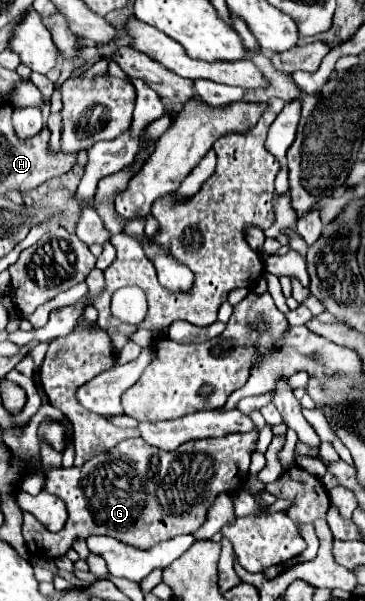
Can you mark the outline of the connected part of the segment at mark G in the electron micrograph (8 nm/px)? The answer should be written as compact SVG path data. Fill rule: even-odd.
M232 433L226 437L218 437L218 439L186 441L184 445L180 445L180 449L168 453L168 451L150 447L142 439L124 439L114 449L88 459L82 467L54 469L46 475L44 489L58 495L66 503L68 523L64 525L64 529L60 533L50 533L48 529L42 529L42 525L30 513L24 513L22 533L26 539L26 547L28 547L30 555L34 555L38 559L56 559L56 557L62 557L72 547L74 537L86 539L88 535L110 535L136 549L150 549L152 545L172 539L176 535L196 533L198 527L204 523L206 513L208 513L210 505L214 503L214 499L220 493L234 495L240 489L240 485L246 483L250 455L254 453L256 443L258 443L258 433ZM160 485L170 485L170 489L168 489L170 491L170 511L166 511L158 499Z

